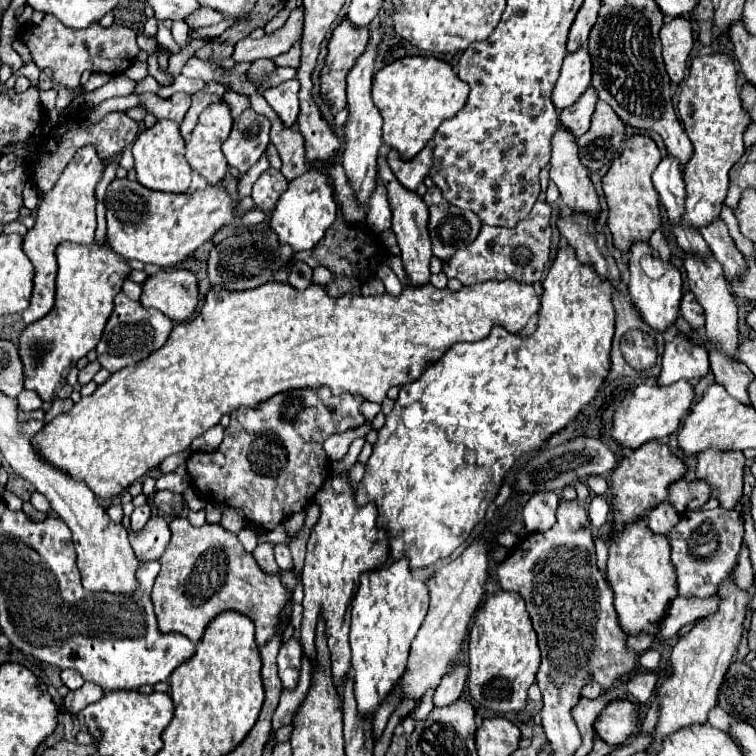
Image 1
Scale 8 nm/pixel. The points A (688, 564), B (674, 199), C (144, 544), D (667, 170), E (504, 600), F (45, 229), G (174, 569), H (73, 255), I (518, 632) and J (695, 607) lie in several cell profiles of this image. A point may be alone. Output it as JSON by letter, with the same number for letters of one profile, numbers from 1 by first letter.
{"A":1,"B":2,"C":3,"D":2,"E":4,"F":5,"G":6,"H":7,"I":4,"J":8}

